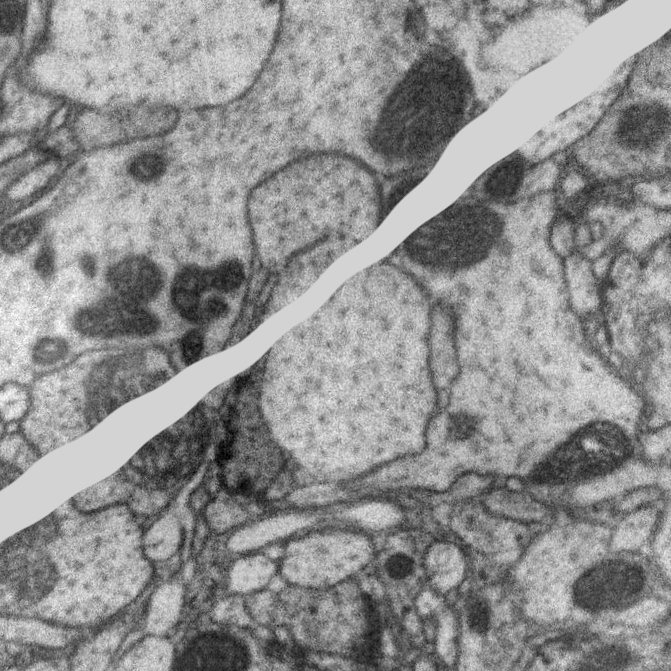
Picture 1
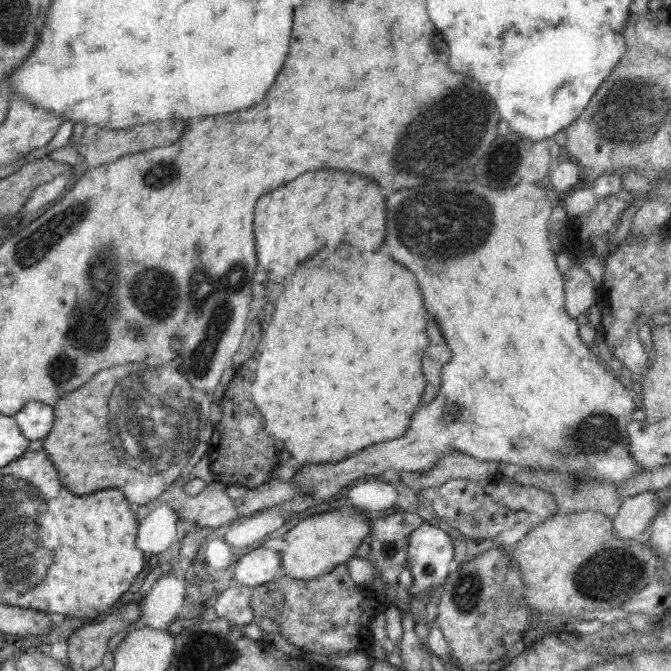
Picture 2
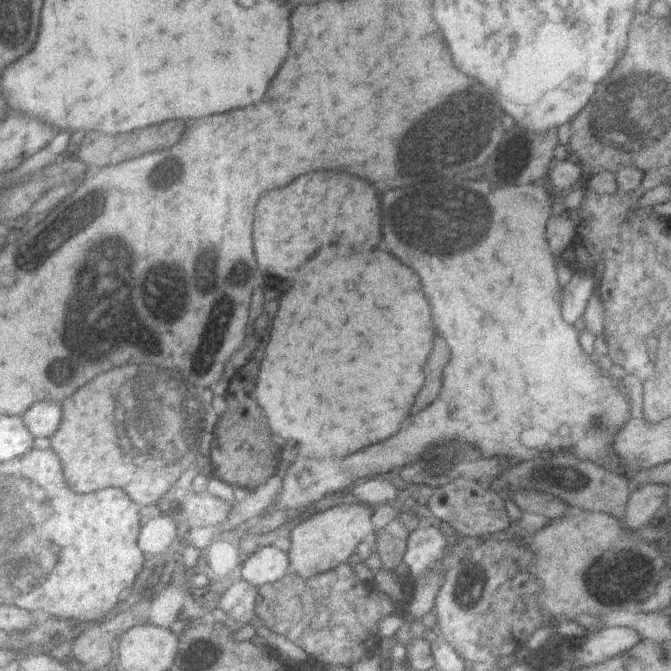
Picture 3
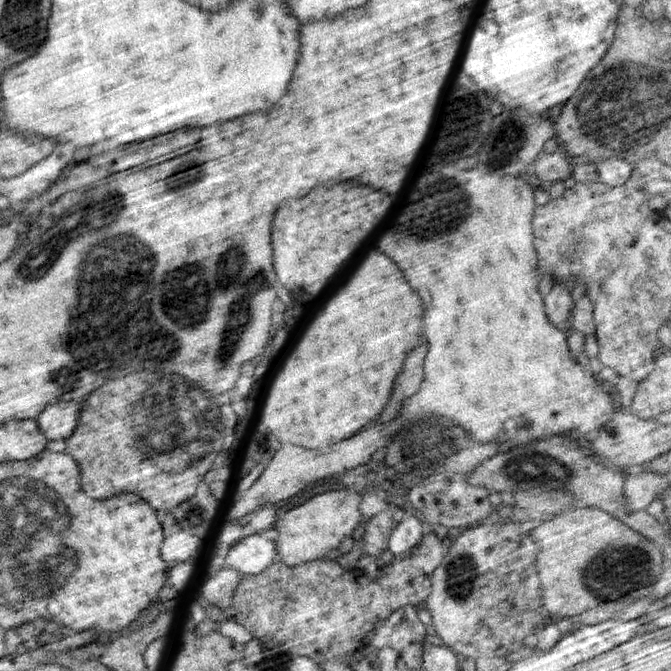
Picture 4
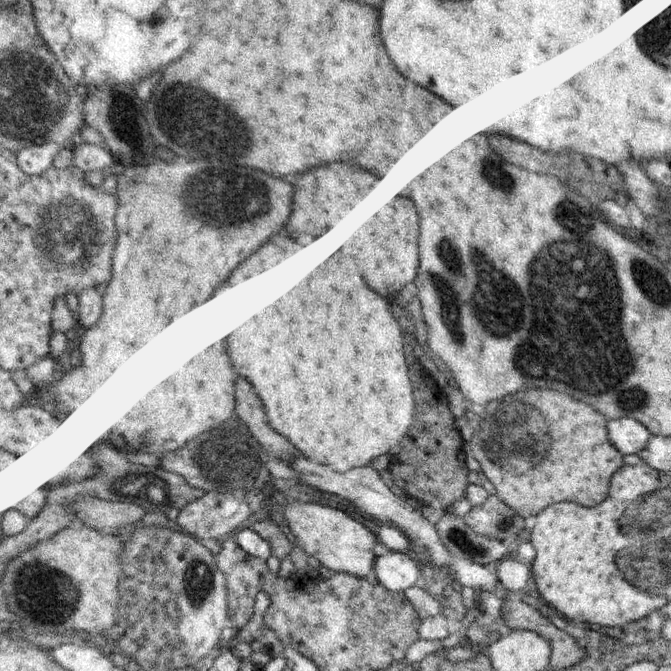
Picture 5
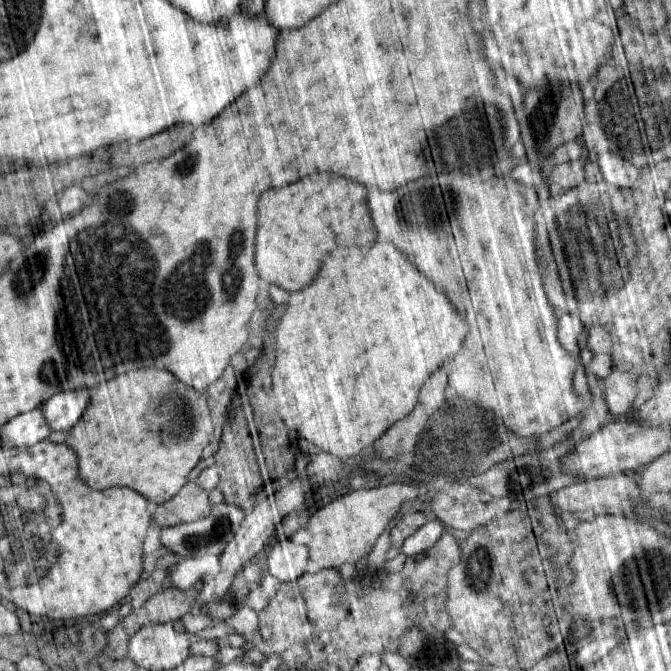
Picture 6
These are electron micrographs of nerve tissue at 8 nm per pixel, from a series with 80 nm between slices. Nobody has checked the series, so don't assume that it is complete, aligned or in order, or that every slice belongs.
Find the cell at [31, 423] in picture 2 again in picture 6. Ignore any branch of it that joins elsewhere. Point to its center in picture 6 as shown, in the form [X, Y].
[63, 411]

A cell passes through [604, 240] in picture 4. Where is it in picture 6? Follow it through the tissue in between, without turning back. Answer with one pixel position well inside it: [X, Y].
[609, 255]

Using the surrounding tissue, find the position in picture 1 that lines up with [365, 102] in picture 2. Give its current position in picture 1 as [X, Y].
[348, 81]

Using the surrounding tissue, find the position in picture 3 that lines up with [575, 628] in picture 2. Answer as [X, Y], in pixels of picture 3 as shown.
[575, 628]

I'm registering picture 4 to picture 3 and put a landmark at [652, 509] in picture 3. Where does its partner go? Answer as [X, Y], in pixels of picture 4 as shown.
[644, 505]

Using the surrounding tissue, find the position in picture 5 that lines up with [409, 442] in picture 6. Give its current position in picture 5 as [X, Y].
[270, 455]

